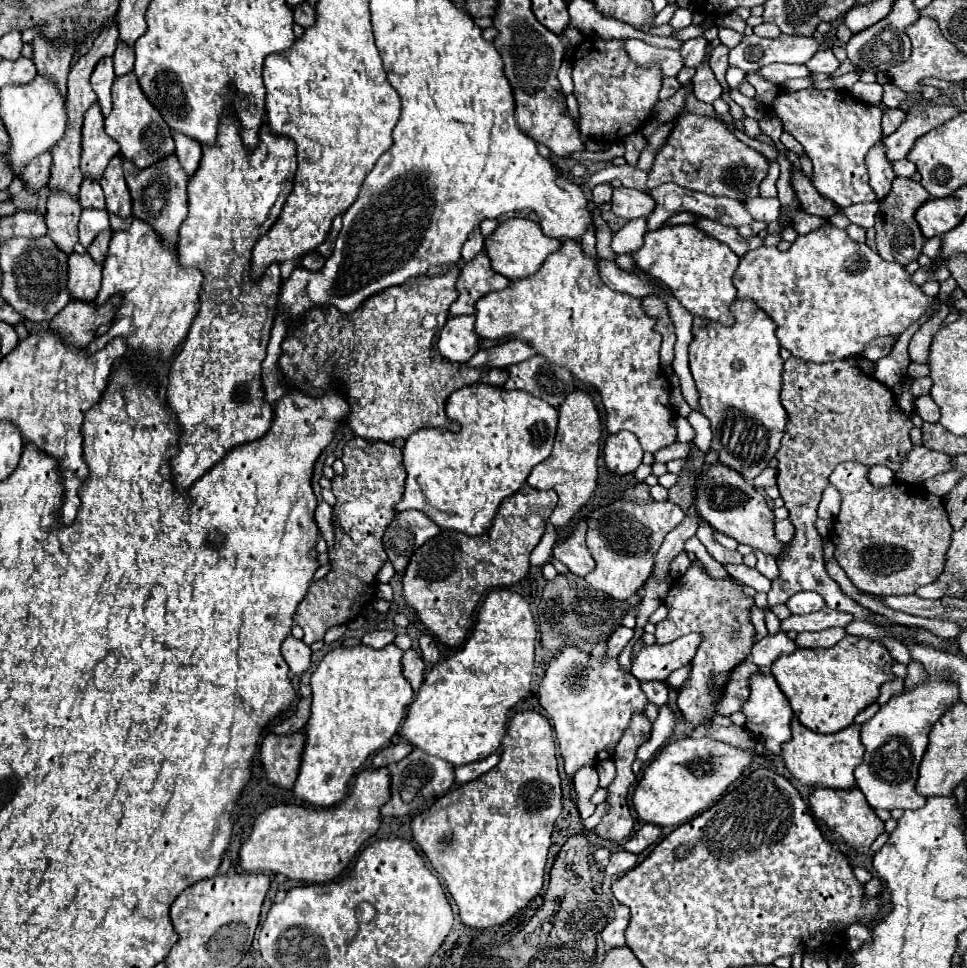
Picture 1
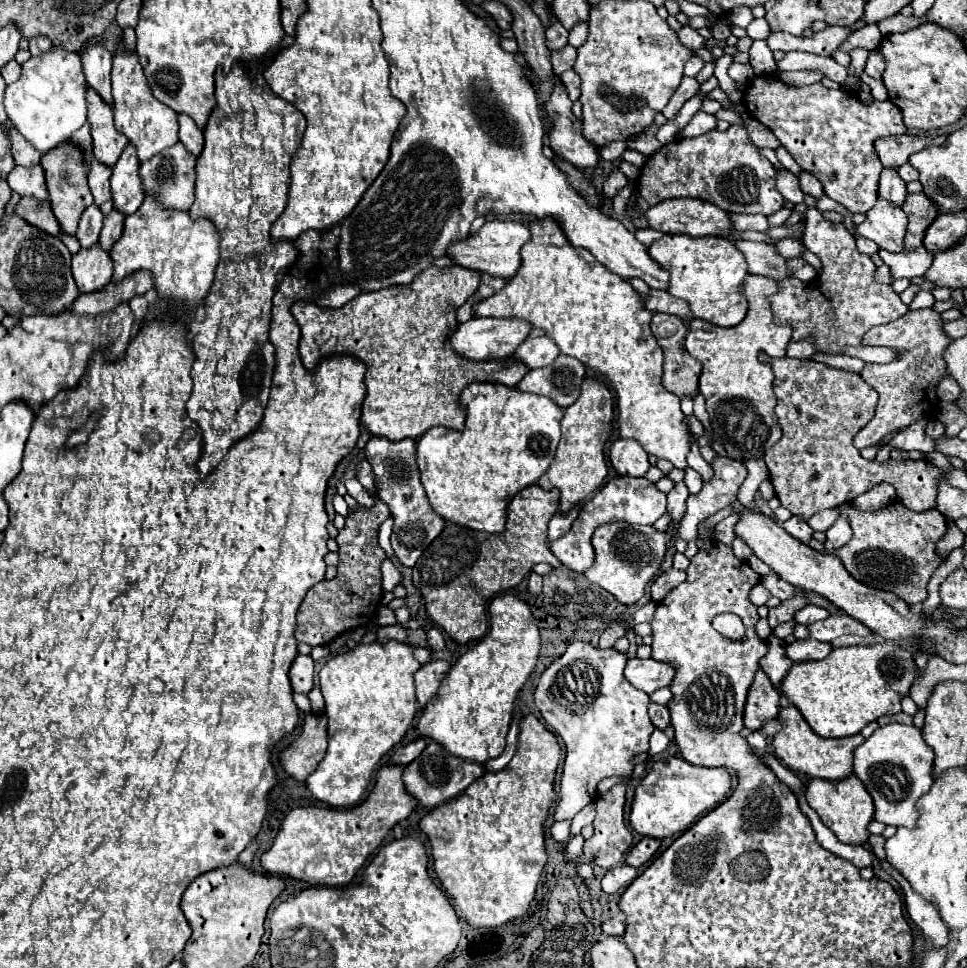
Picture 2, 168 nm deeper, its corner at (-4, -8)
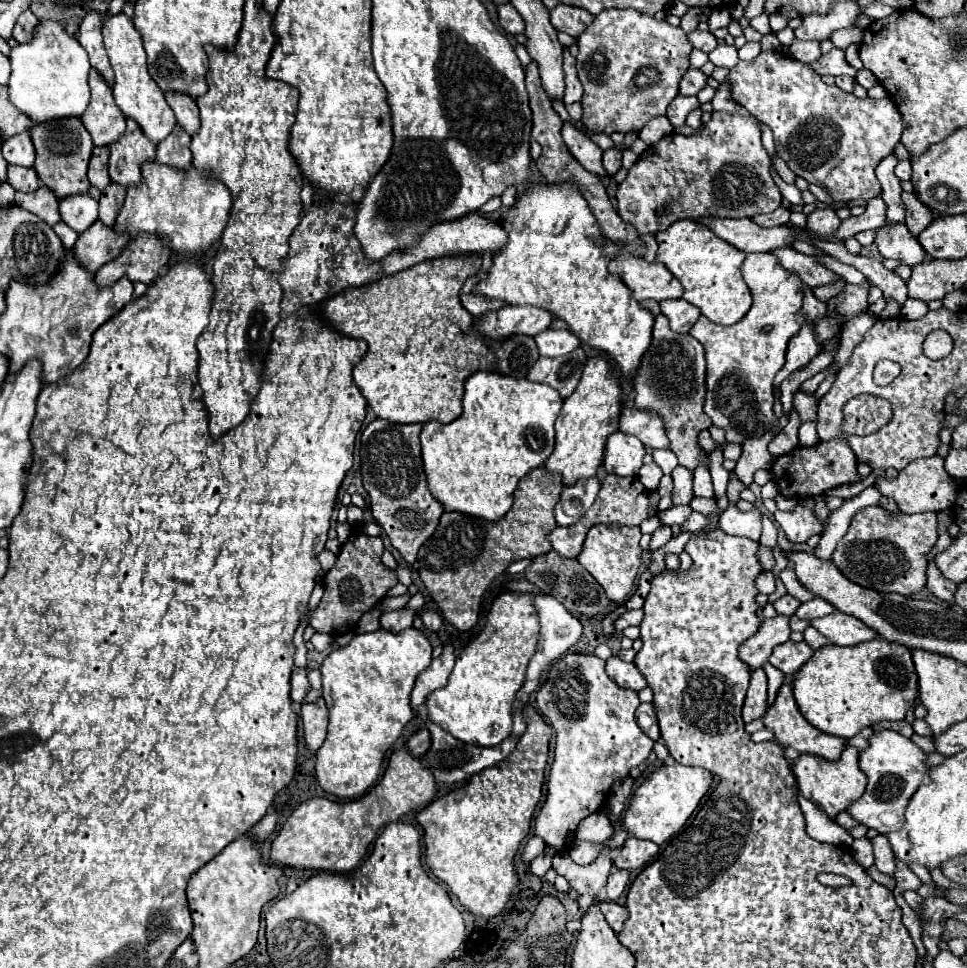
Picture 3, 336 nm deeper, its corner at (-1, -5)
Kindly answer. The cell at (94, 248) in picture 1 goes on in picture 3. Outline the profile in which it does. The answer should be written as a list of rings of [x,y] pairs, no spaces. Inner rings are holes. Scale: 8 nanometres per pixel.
[[[108,185],[106,191],[102,191],[102,197],[100,197],[100,215],[98,219],[106,225],[106,227],[114,227],[116,223],[116,217],[124,205],[124,195],[126,195],[126,189],[118,187],[118,185]]]

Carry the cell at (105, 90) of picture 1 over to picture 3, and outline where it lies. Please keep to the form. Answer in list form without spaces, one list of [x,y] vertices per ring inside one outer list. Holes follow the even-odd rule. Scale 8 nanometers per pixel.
[[[88,13],[78,29],[78,41],[80,45],[86,49],[88,57],[90,57],[90,65],[104,77],[104,81],[108,85],[114,83],[114,75],[110,69],[110,61],[102,43],[102,17],[98,17],[98,13]]]

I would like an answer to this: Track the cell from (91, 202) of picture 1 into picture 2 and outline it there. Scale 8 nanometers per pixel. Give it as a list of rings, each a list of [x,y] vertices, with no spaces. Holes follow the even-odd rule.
[[[93,158],[91,160],[91,170],[89,170],[89,188],[91,188],[91,194],[93,194],[97,206],[111,200],[109,178],[111,178],[111,168]]]

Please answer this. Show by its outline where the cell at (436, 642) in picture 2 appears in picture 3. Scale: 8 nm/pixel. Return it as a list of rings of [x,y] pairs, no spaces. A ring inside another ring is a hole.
[[[424,611],[420,617],[422,617],[424,627],[426,627],[428,631],[438,631],[440,625],[442,625],[442,619],[440,619],[440,615],[438,615],[436,611]]]

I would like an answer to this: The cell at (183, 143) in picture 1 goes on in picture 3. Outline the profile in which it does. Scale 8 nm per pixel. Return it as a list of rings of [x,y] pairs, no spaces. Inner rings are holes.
[[[170,93],[166,95],[166,101],[170,105],[170,109],[176,115],[178,125],[188,133],[194,135],[200,129],[200,117],[198,117],[198,107],[196,101],[190,97],[182,97],[178,93]]]

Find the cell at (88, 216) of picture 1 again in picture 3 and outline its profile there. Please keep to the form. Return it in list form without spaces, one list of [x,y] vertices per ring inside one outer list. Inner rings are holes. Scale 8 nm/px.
[[[88,193],[74,195],[60,203],[60,215],[76,233],[84,233],[98,219],[98,201],[94,201]]]

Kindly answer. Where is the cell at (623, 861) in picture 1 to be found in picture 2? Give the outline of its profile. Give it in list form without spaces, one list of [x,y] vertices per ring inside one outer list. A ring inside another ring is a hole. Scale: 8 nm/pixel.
[[[617,864],[615,868],[611,868],[611,870],[603,876],[603,880],[601,880],[603,892],[615,894],[615,892],[619,892],[621,888],[629,886],[635,876],[637,876],[637,870],[635,870],[635,868],[627,866],[627,864]]]

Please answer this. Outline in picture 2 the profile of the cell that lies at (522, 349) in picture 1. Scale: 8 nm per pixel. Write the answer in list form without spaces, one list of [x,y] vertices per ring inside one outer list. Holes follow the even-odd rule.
[[[547,336],[541,338],[527,338],[517,350],[515,350],[515,360],[521,360],[529,368],[543,368],[555,362],[555,358],[561,354],[557,344],[549,340]]]

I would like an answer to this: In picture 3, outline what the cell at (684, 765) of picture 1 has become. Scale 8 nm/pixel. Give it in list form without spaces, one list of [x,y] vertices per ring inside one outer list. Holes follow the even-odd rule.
[[[680,763],[656,767],[630,797],[630,805],[624,813],[626,831],[634,833],[634,837],[638,839],[648,839],[662,845],[666,839],[670,839],[684,827],[688,817],[700,805],[702,797],[708,793],[712,779],[714,775],[700,767],[686,767]]]

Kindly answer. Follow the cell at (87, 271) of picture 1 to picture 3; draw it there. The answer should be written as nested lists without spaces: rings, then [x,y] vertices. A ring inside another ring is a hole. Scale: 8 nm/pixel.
[[[96,221],[86,233],[78,235],[76,245],[72,247],[72,255],[86,271],[96,273],[102,265],[116,259],[126,245],[126,237],[114,233],[112,227],[104,227],[100,221]]]

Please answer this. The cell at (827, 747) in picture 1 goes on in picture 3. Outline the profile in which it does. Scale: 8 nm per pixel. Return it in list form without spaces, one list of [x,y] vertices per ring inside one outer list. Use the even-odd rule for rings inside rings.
[[[788,683],[782,685],[782,689],[778,691],[778,697],[774,701],[774,705],[768,707],[768,711],[764,713],[762,721],[764,721],[764,727],[774,733],[774,739],[776,739],[776,743],[780,747],[794,747],[798,753],[812,753],[812,755],[822,757],[826,761],[838,761],[840,755],[842,755],[842,751],[844,751],[844,747],[846,747],[846,739],[822,733],[822,731],[818,731],[816,727],[812,727],[802,717],[802,713],[796,707],[796,701],[792,697],[792,687]]]

